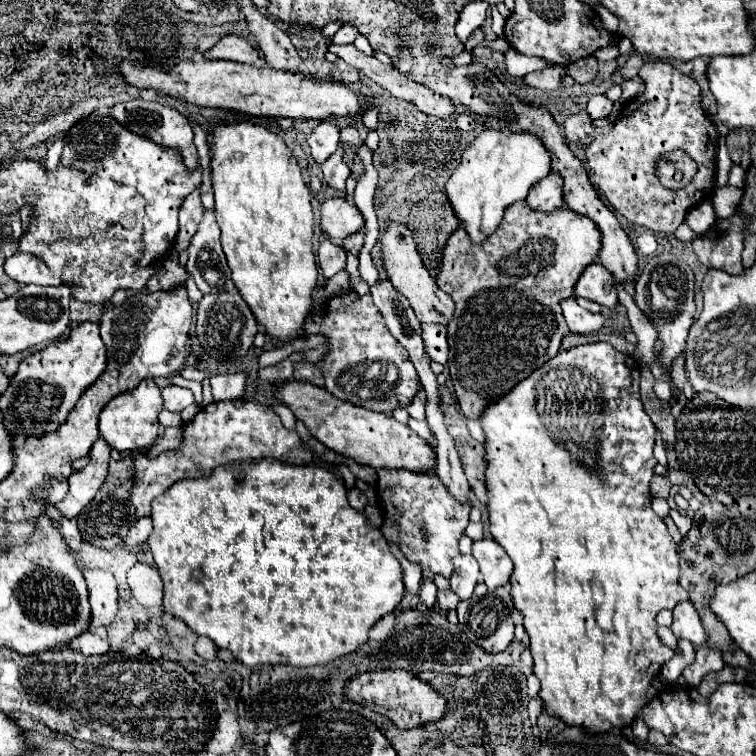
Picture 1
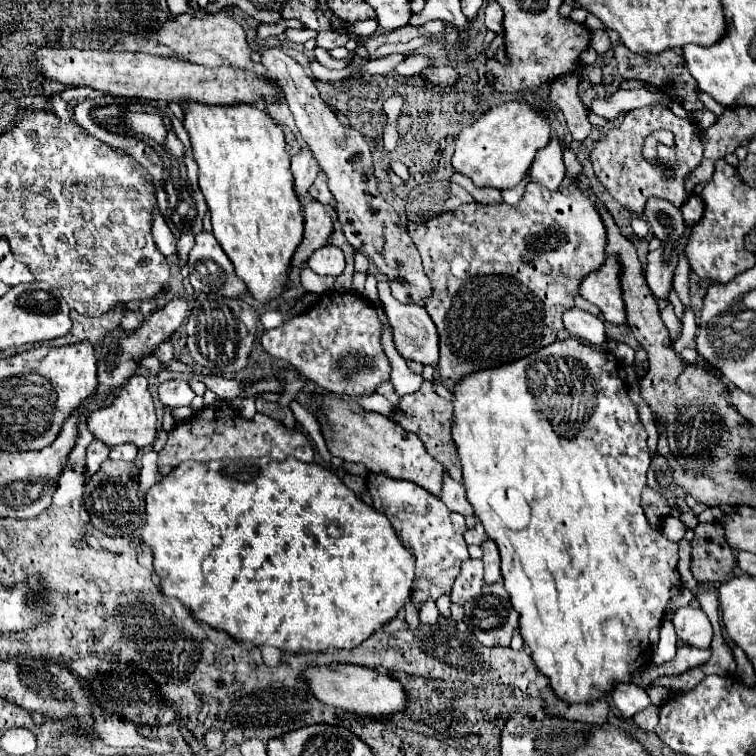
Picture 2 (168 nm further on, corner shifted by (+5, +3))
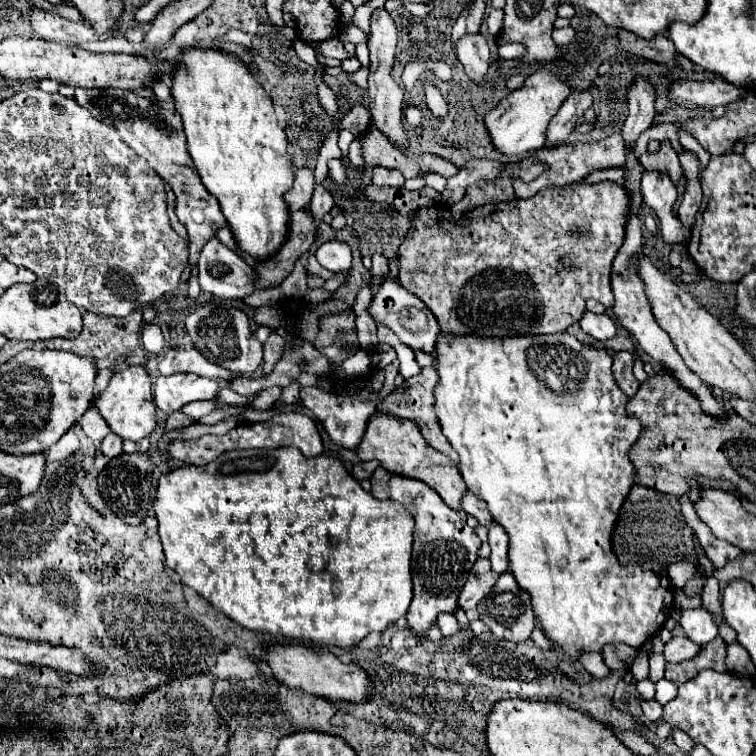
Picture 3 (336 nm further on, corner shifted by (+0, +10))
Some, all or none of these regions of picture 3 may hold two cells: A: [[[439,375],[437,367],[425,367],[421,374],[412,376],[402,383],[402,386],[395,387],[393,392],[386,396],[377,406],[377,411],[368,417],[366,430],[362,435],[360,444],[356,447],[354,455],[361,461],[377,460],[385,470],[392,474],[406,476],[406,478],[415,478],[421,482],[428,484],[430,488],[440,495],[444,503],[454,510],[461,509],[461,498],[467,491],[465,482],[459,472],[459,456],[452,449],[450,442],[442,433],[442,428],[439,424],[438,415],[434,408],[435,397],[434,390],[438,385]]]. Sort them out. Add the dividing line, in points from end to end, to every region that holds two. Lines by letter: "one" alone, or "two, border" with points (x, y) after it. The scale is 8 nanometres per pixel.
A: two, border (377, 411), (411, 419), (418, 426), (421, 435), (433, 448), (444, 453), (457, 464)

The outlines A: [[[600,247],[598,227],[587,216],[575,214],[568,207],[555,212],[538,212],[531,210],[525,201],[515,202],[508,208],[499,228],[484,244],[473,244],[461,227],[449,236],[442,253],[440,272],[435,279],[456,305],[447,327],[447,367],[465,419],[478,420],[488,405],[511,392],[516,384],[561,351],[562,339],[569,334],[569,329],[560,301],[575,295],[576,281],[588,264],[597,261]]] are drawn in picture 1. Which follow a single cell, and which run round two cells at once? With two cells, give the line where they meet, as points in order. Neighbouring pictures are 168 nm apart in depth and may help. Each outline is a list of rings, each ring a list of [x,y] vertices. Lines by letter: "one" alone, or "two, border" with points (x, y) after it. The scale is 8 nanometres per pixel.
A: one

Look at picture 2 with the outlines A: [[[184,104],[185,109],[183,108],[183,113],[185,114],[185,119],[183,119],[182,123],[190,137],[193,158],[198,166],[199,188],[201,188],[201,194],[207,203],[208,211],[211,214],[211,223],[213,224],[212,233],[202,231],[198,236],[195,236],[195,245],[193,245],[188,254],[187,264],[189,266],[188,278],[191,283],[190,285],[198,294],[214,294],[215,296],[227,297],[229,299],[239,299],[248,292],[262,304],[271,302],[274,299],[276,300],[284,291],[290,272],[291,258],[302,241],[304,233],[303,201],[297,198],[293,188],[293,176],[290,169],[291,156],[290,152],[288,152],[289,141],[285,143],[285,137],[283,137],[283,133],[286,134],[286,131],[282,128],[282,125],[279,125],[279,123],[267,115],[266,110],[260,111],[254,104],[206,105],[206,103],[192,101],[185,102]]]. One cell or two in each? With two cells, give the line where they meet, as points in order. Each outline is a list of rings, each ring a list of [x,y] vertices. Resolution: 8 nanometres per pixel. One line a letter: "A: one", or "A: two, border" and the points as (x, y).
A: two, border (212, 233), (232, 264), (234, 273), (244, 283), (248, 291)

